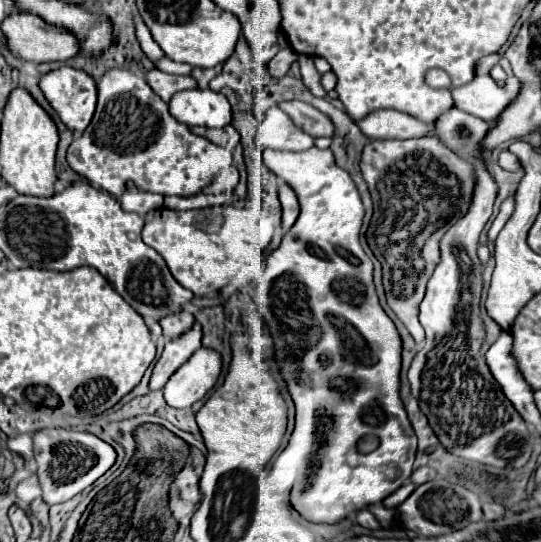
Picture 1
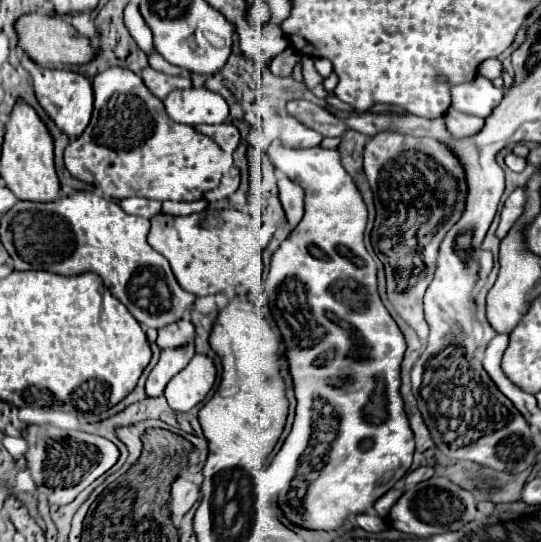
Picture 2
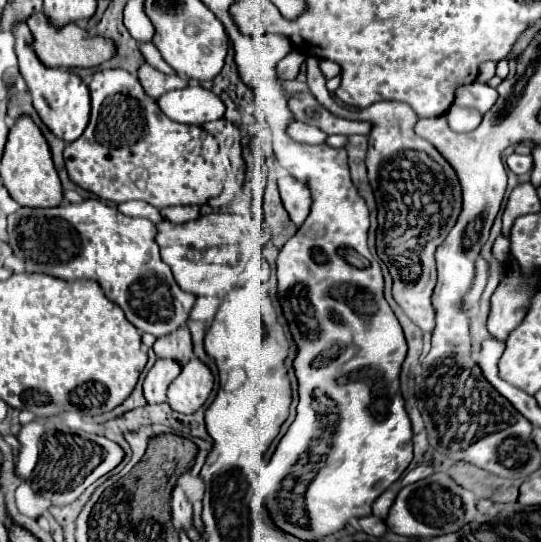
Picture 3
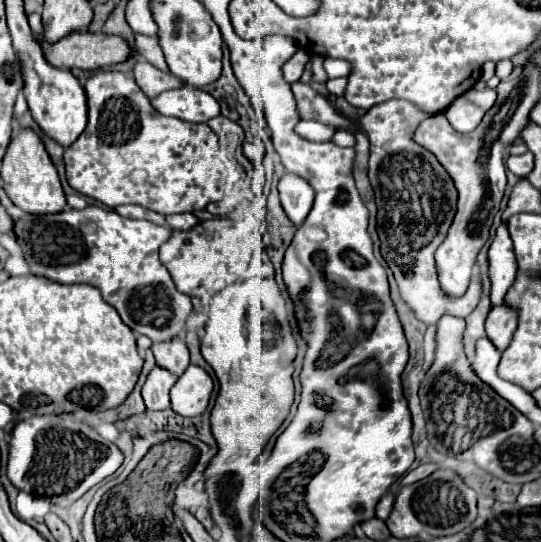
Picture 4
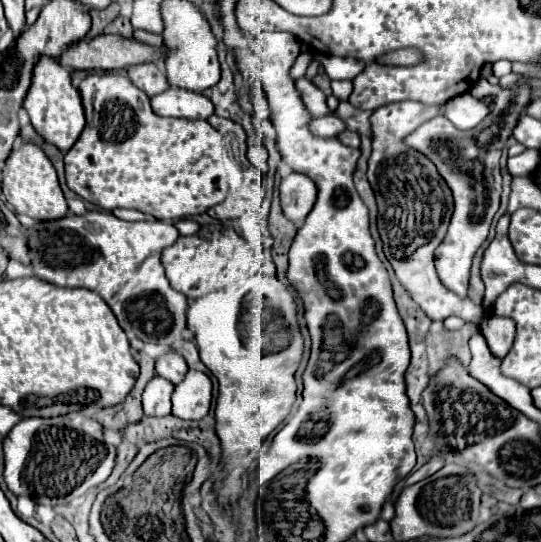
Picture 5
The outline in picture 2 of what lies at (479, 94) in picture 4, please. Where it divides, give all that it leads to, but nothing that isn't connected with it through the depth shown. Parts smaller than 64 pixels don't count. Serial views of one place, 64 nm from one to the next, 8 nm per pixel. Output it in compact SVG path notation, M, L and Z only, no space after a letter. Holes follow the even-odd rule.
M460 84L452 86L452 108L486 118L504 98L504 88L490 86L468 86Z

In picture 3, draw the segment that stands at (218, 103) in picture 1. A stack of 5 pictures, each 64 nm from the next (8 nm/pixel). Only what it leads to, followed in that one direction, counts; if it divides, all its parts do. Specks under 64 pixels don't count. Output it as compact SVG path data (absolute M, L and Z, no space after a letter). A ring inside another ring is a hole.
M202 86L170 90L158 98L158 106L170 120L196 126L220 120L226 112L224 102L212 90Z

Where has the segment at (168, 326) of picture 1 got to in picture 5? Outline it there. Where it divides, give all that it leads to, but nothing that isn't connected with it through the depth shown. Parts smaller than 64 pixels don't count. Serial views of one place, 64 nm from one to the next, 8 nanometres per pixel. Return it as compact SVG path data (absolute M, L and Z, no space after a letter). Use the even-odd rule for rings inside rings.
M168 348L164 354L160 354L156 358L156 372L160 376L168 378L172 384L178 384L178 382L184 380L186 372L188 372L188 364L186 364L182 354L178 354L172 348Z

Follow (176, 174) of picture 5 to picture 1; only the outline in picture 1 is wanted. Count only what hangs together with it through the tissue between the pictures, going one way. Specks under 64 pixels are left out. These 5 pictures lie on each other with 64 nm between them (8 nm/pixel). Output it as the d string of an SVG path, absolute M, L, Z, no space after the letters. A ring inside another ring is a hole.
M108 70L98 80L98 106L92 122L82 132L80 138L76 138L68 148L68 162L72 170L82 174L90 180L90 184L100 186L114 198L120 198L124 192L124 186L128 180L132 180L140 190L158 192L162 196L174 194L174 196L192 196L198 194L202 188L206 188L216 172L226 166L224 148L194 136L188 126L176 122L172 118L168 104L152 92L146 78L132 74L130 70Z

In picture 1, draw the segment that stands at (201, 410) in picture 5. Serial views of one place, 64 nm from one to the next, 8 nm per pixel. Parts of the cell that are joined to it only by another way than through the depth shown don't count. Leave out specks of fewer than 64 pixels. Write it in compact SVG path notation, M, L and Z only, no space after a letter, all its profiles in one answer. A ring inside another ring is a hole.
M200 348L164 386L164 400L174 408L190 408L214 388L222 372L222 356L214 348Z

